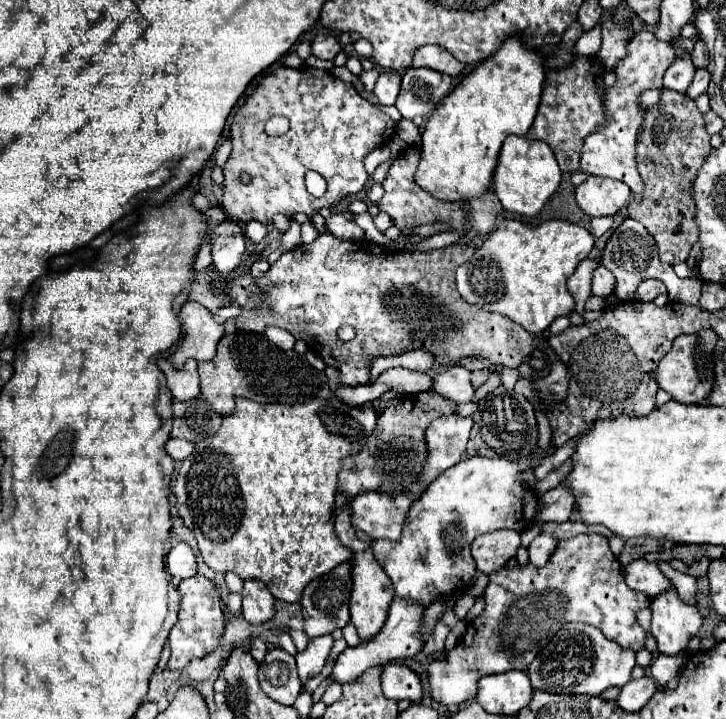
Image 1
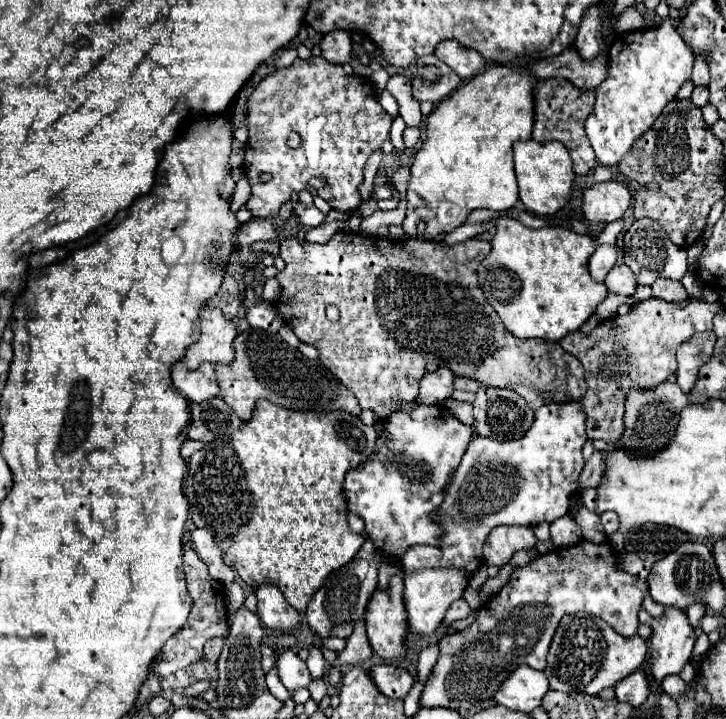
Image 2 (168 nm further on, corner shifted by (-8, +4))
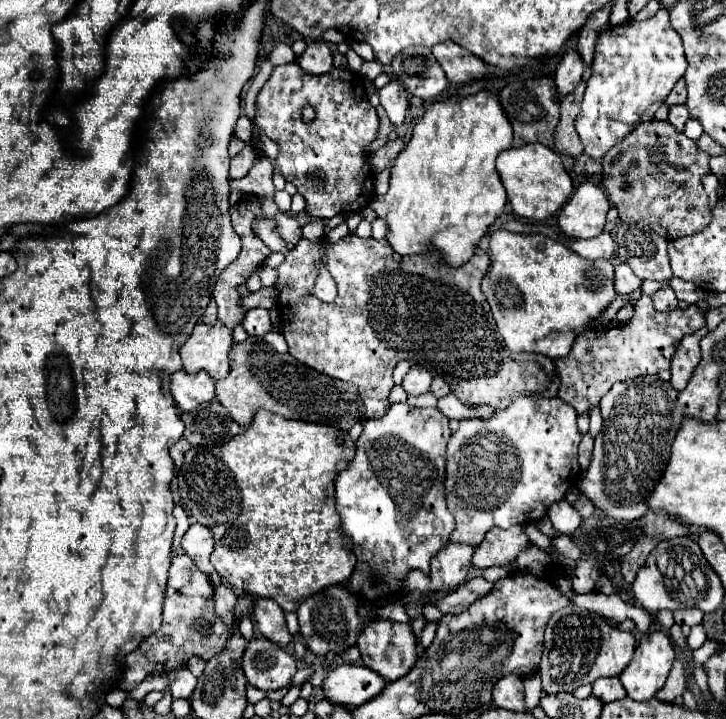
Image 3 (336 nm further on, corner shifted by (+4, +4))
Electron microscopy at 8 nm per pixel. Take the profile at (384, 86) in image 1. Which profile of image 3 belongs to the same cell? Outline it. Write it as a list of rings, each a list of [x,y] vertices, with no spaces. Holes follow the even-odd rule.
[[[392,79],[386,87],[380,89],[380,105],[386,109],[390,121],[398,127],[404,123],[404,115],[408,109],[408,91],[396,79]]]

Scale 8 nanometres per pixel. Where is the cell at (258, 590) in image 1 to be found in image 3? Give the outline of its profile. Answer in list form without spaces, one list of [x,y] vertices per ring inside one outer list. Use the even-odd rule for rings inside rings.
[[[256,599],[254,605],[254,621],[264,637],[274,641],[280,647],[286,647],[292,639],[292,635],[286,629],[286,619],[284,611],[278,607],[276,601],[272,599]]]

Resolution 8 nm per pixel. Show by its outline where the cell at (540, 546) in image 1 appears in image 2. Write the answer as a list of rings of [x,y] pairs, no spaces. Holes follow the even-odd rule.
[[[568,515],[556,519],[554,523],[550,523],[550,539],[556,547],[570,547],[570,545],[576,545],[582,541],[582,535],[580,535],[580,527],[576,525],[576,521]]]

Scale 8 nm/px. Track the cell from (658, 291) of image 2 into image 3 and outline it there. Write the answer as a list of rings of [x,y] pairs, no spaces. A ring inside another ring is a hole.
[[[664,287],[664,289],[658,289],[654,295],[652,295],[652,301],[654,301],[654,307],[658,311],[672,311],[678,307],[678,299],[674,295],[674,291],[670,287]]]

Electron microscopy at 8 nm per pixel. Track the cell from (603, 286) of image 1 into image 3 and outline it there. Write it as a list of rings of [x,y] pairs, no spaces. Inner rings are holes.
[[[620,263],[616,267],[616,293],[630,295],[636,289],[640,289],[640,285],[642,285],[642,279],[638,279],[626,263]]]

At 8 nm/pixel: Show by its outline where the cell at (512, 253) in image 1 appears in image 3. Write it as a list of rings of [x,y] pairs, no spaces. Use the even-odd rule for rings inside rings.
[[[498,229],[490,235],[490,269],[482,281],[482,291],[492,307],[498,331],[510,351],[540,353],[550,359],[566,357],[578,335],[590,329],[590,321],[596,319],[614,299],[614,265],[612,261],[588,261],[570,251],[564,243],[558,243],[542,233],[512,233]]]

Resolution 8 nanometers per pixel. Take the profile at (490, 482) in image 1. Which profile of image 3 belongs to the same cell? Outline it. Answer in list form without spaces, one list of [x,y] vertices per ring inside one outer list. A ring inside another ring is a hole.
[[[518,397],[506,409],[488,419],[464,419],[460,429],[450,437],[446,453],[446,501],[450,513],[456,517],[456,531],[452,541],[478,545],[492,527],[508,529],[516,523],[534,523],[542,519],[548,507],[564,499],[570,481],[580,473],[578,445],[580,431],[576,427],[576,411],[560,401],[544,397]]]

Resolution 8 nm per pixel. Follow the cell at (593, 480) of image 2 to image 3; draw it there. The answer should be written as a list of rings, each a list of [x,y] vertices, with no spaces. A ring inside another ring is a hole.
[[[590,433],[582,435],[582,443],[580,443],[580,467],[582,467],[582,471],[586,471],[588,465],[590,465],[592,445],[594,445],[594,439],[590,437]]]

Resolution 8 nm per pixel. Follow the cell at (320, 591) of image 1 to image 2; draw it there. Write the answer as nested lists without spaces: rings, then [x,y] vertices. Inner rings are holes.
[[[346,513],[346,521],[348,521],[348,527],[350,527],[354,533],[364,535],[366,541],[364,541],[362,549],[358,551],[358,555],[354,557],[354,561],[348,563],[348,565],[344,565],[344,567],[340,567],[340,569],[334,571],[334,573],[330,573],[330,575],[324,579],[322,587],[314,593],[314,597],[312,597],[310,603],[308,603],[308,609],[306,609],[308,625],[310,625],[310,629],[316,631],[320,637],[336,635],[336,637],[348,639],[350,633],[352,633],[354,621],[364,615],[366,603],[368,603],[370,595],[374,593],[374,589],[378,587],[376,573],[378,573],[380,553],[378,553],[378,549],[372,545],[370,537],[364,533],[364,523],[360,521],[360,517],[356,517],[354,513]]]

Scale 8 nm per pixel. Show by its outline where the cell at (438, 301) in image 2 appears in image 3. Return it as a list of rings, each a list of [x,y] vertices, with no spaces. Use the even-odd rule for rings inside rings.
[[[258,217],[258,219],[254,221],[254,233],[256,233],[272,251],[282,251],[282,253],[286,255],[284,263],[278,267],[278,279],[276,279],[278,307],[276,307],[276,309],[278,309],[278,313],[280,313],[280,331],[282,331],[282,335],[286,337],[288,353],[290,353],[294,359],[298,359],[300,363],[304,363],[304,365],[308,365],[308,367],[312,367],[312,369],[316,369],[316,371],[328,375],[328,377],[336,377],[336,379],[340,379],[340,381],[350,381],[350,383],[354,383],[354,385],[358,387],[362,399],[364,399],[364,409],[366,409],[366,417],[368,417],[368,419],[380,417],[380,415],[390,407],[390,403],[388,403],[388,393],[390,393],[390,389],[392,389],[392,385],[394,385],[394,383],[392,383],[392,369],[394,369],[396,363],[400,363],[402,359],[406,359],[406,361],[410,361],[410,363],[416,363],[416,365],[424,365],[434,377],[442,377],[442,379],[450,385],[450,391],[456,393],[456,397],[458,397],[460,401],[464,401],[464,405],[472,405],[472,407],[490,405],[494,411],[500,411],[500,409],[508,407],[508,403],[510,403],[512,399],[520,397],[520,395],[556,397],[560,379],[558,379],[556,373],[554,373],[554,361],[548,359],[548,357],[544,357],[544,355],[538,355],[538,353],[512,353],[512,351],[504,345],[504,341],[502,341],[502,337],[500,337],[500,333],[498,333],[498,329],[496,329],[496,323],[494,323],[494,319],[492,319],[490,305],[486,303],[484,293],[480,291],[480,281],[482,281],[482,277],[484,277],[484,273],[488,271],[488,265],[490,265],[490,257],[488,257],[488,253],[486,253],[484,249],[478,247],[476,253],[474,253],[474,257],[472,257],[466,265],[462,265],[462,267],[458,267],[458,269],[452,269],[452,267],[448,267],[448,265],[444,265],[444,263],[440,261],[440,255],[438,255],[438,253],[404,255],[404,257],[402,257],[402,255],[398,255],[398,253],[392,251],[390,243],[388,243],[386,239],[380,239],[380,241],[376,241],[376,239],[372,239],[372,237],[370,237],[370,239],[360,239],[360,237],[356,237],[356,235],[352,235],[352,233],[348,233],[346,237],[342,237],[338,243],[326,245],[326,249],[324,249],[324,245],[322,245],[322,241],[320,241],[320,243],[310,243],[308,239],[302,239],[302,243],[298,243],[298,247],[294,247],[294,249],[290,251],[290,249],[286,249],[286,243],[284,243],[282,237],[278,235],[276,223],[270,221],[270,219],[266,219],[266,217]],[[324,253],[326,253],[326,267],[330,269],[330,275],[334,277],[334,281],[336,281],[336,285],[338,285],[338,295],[336,295],[336,301],[332,301],[332,303],[324,303],[324,301],[320,301],[320,299],[316,299],[316,297],[312,295],[312,287],[314,287],[314,281],[316,281],[316,277],[318,277],[318,271],[320,271],[320,263],[322,263],[322,255],[324,255]]]

